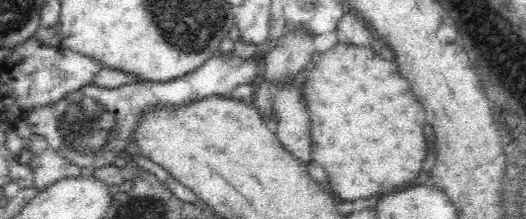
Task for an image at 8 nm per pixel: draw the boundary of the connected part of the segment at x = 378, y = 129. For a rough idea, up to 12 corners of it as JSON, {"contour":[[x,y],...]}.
{"contour":[[337,42],[303,72],[312,159],[338,201],[421,173],[397,64]]}

